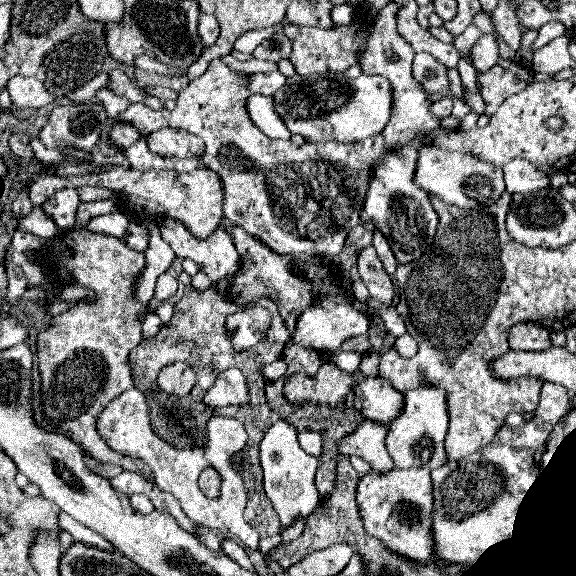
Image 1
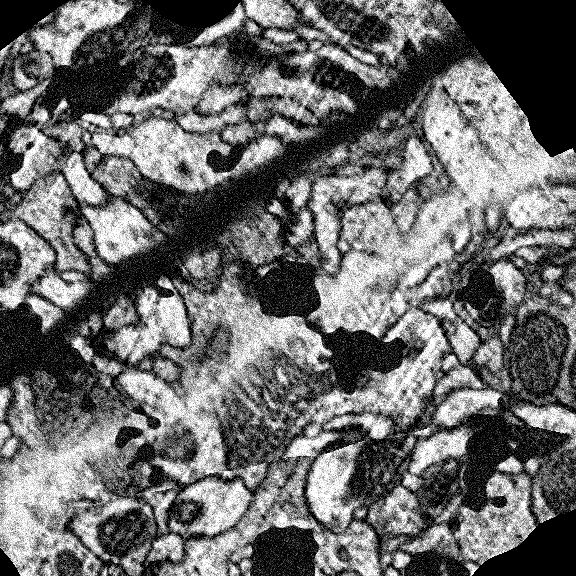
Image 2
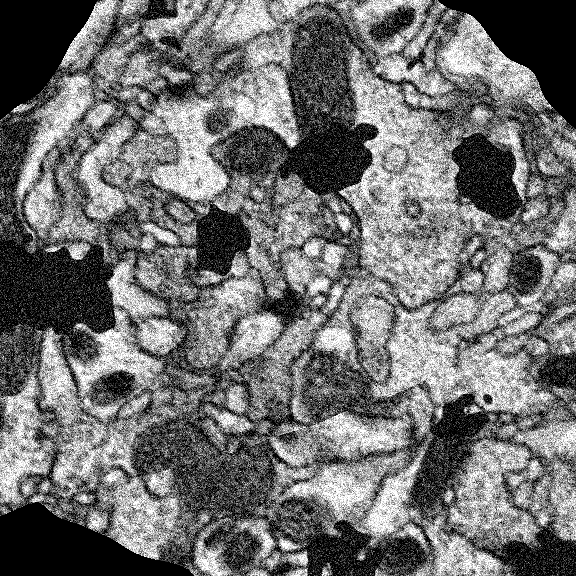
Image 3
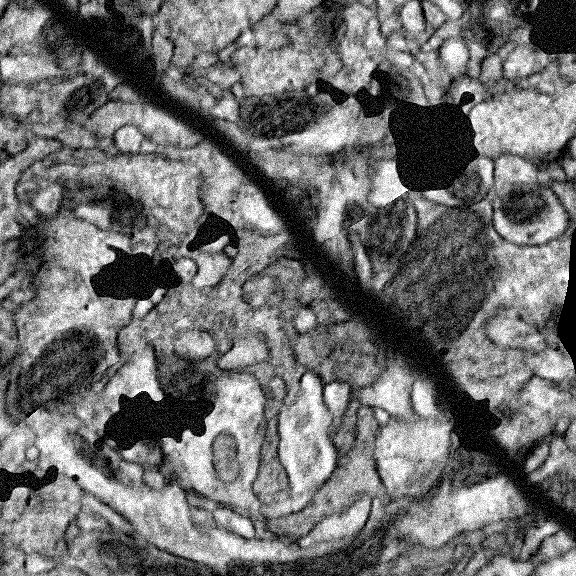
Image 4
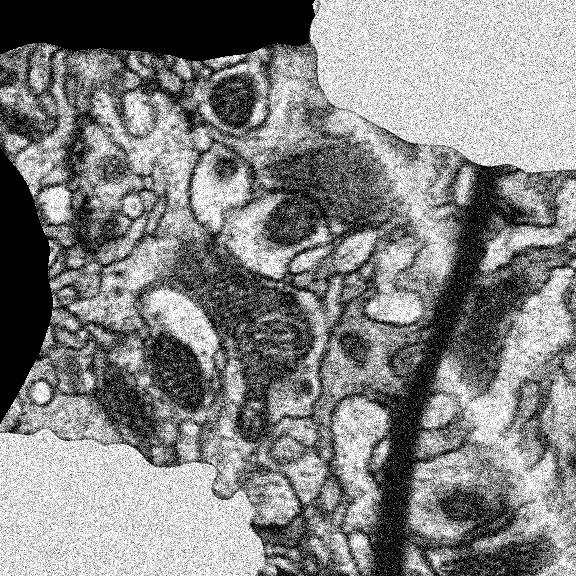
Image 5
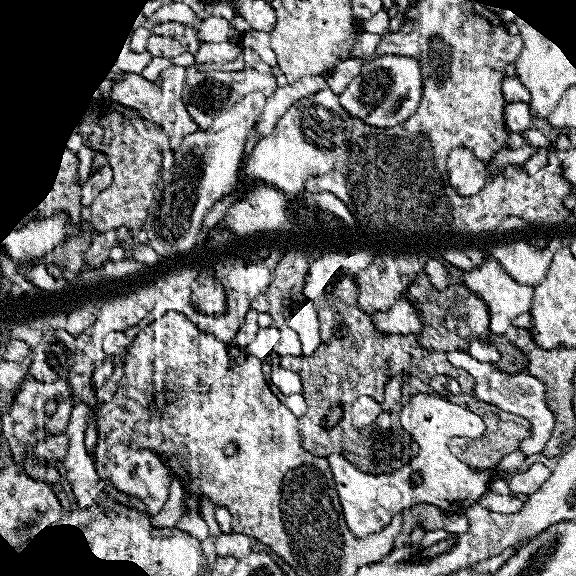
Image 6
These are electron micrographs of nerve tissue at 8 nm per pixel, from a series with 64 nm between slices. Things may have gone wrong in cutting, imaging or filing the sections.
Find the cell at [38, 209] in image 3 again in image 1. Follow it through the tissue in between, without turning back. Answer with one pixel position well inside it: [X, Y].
[316, 567]

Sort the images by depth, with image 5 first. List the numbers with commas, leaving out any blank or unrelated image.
5, 2, 1, 4, 6, 3

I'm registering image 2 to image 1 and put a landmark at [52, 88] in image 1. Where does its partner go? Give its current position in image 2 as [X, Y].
[536, 317]

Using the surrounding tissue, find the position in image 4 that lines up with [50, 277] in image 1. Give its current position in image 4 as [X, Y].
[36, 264]

